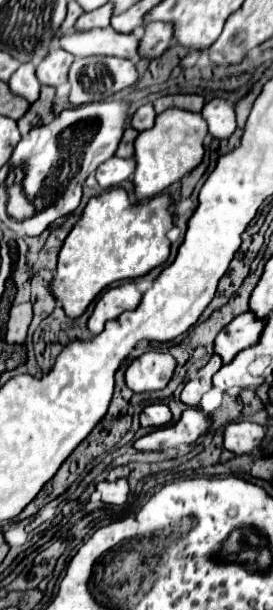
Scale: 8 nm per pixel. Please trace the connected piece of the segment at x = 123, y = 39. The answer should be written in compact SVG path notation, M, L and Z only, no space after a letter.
M112 27L82 33L74 31L72 35L60 41L60 47L72 53L74 57L114 55L122 59L134 59L138 55L138 37L134 33L118 33Z

